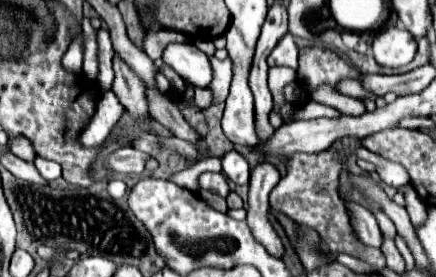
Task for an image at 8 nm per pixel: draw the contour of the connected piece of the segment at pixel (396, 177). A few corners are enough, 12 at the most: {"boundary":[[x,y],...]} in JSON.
{"boundary":[[366,148],[354,154],[376,164],[383,183],[394,188],[410,182],[408,172],[400,164],[372,154]]}

